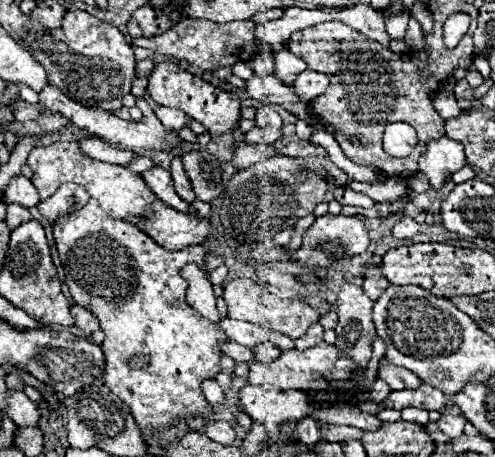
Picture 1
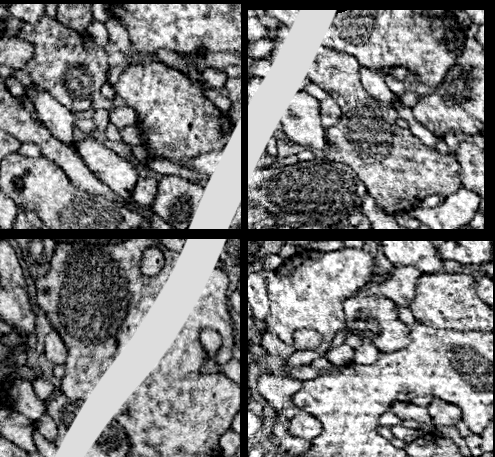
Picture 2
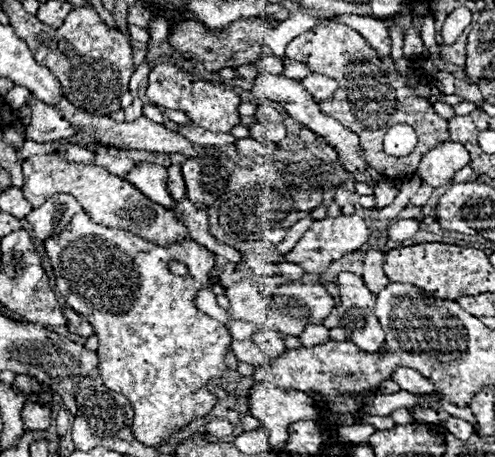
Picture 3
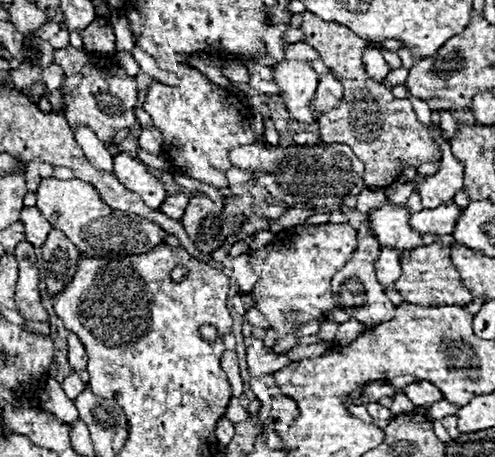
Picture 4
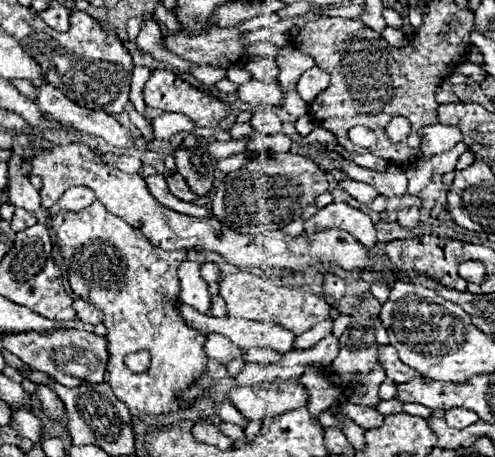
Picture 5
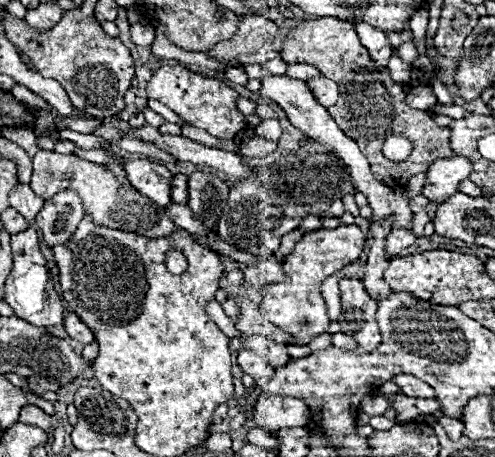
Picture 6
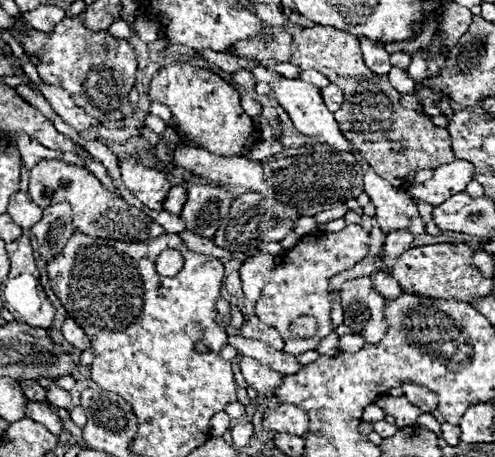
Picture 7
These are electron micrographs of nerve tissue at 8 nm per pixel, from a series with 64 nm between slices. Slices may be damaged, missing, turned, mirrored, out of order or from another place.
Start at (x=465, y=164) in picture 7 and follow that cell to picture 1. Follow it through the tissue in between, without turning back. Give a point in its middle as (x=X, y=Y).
(x=441, y=160)

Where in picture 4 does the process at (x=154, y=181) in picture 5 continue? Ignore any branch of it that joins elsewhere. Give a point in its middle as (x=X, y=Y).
(x=129, y=171)

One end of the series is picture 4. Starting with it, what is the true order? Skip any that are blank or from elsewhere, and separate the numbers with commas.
4, 2, 7, 6, 3, 1, 5

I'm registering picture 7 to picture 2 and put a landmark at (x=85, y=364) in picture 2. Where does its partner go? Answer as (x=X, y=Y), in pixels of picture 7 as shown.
(x=108, y=356)

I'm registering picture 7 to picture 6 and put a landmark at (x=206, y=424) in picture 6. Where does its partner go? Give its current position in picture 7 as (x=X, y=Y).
(x=209, y=429)

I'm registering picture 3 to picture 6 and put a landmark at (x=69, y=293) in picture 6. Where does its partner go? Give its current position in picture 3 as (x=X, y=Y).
(x=63, y=293)

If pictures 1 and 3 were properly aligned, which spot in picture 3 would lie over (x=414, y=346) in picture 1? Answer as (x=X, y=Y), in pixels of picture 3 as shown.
(x=418, y=344)

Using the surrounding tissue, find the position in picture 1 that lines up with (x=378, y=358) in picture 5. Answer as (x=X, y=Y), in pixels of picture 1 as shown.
(x=371, y=360)

